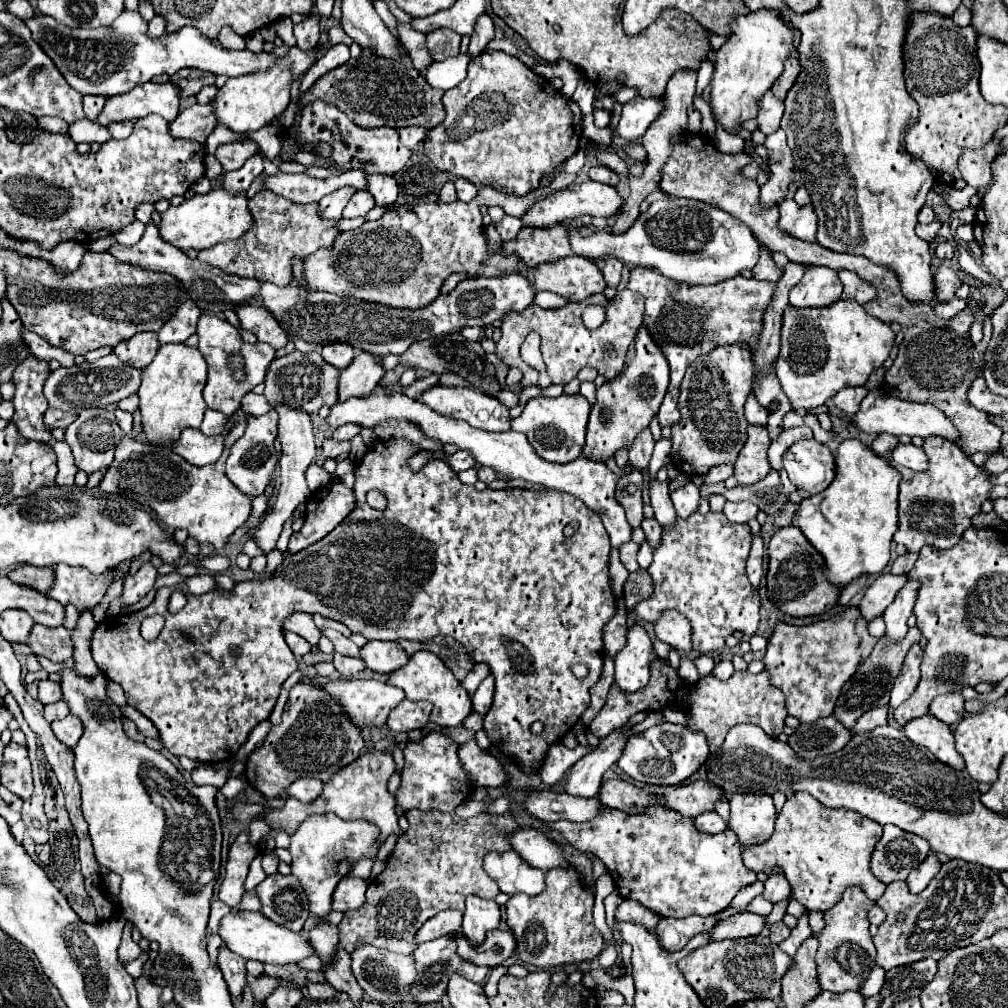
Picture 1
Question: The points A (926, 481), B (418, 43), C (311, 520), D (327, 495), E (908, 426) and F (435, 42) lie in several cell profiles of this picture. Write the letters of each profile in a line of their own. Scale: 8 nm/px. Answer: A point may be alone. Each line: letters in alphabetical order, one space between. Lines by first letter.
A
B
C D
E
F

